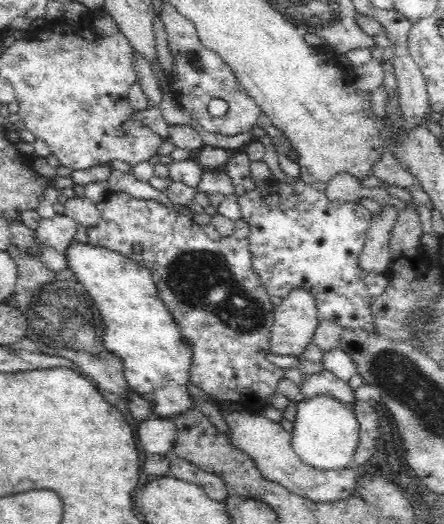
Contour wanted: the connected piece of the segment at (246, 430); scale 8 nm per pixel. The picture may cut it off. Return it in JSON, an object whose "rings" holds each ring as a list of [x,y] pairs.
{"rings":[[[246,410],[229,412],[223,416],[227,418],[227,422],[231,426],[231,442],[235,444],[235,447],[239,446],[241,450],[247,452],[253,458],[259,472],[268,480],[279,483],[292,494],[301,495],[319,503],[345,501],[356,495],[359,476],[355,471],[347,469],[321,471],[303,463],[291,445],[293,432],[289,433],[289,431],[283,429],[279,422],[273,422],[261,415],[248,413]]]}

